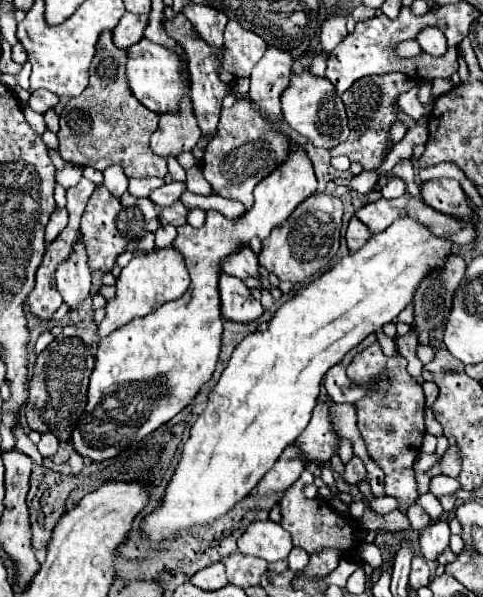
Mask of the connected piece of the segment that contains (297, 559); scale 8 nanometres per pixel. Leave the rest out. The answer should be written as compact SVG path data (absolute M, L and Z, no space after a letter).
M292 548L290 556L288 556L288 566L290 566L290 570L292 570L292 572L304 570L306 564L308 564L308 558L310 558L310 556L308 556L306 552L302 552L302 548Z

